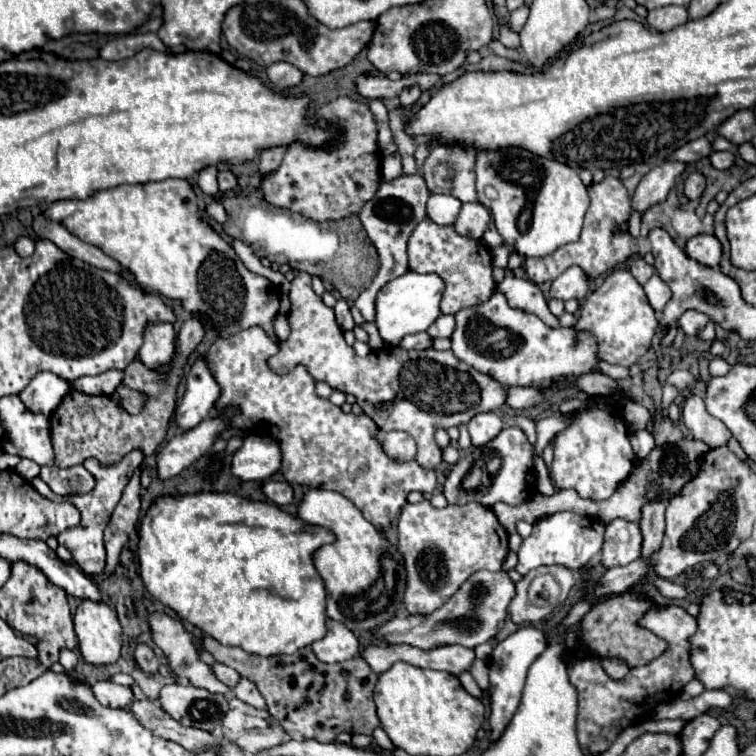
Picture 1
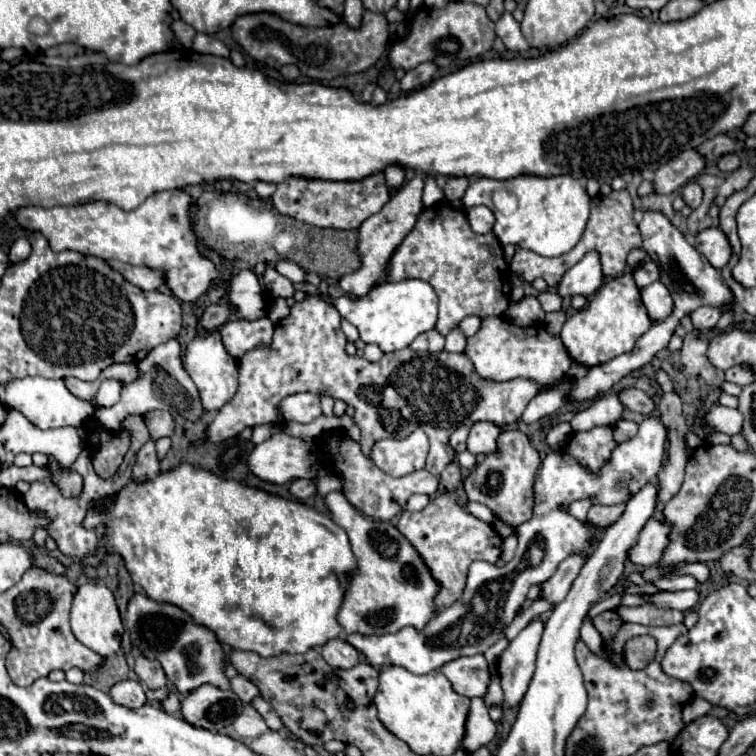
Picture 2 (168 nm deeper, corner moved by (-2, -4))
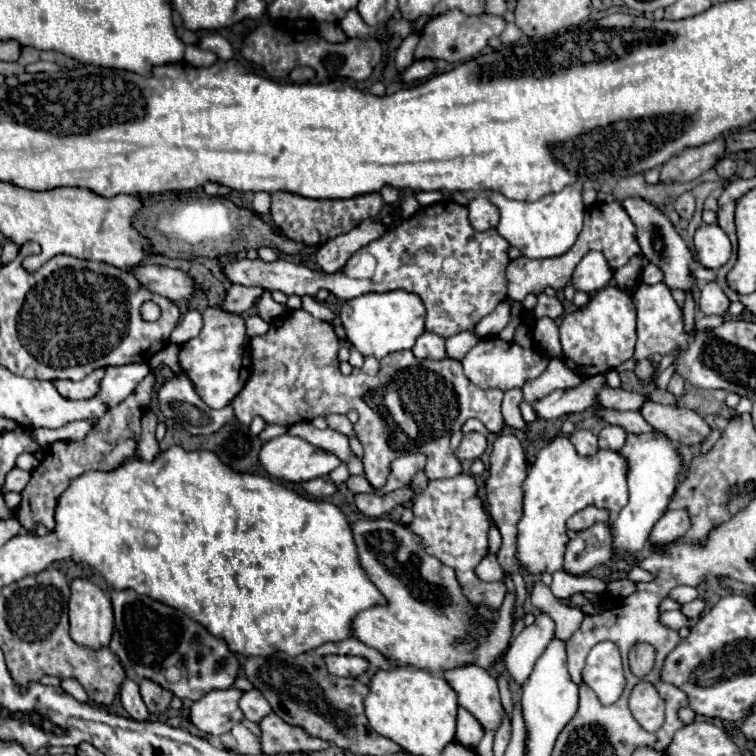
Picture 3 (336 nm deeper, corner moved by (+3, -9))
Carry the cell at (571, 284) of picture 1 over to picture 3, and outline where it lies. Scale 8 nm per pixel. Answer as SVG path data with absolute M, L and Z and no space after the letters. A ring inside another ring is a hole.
M589 252L573 272L575 288L587 294L595 294L601 288L605 288L611 278L613 278L613 270L609 268L601 252Z

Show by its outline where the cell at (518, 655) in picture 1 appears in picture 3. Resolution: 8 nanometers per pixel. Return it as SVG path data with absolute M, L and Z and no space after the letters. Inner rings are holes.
M539 614L535 624L527 626L509 646L505 660L509 674L513 676L515 682L523 684L529 674L533 672L533 666L537 658L543 654L547 644L553 640L555 634L555 622L551 620L549 614Z

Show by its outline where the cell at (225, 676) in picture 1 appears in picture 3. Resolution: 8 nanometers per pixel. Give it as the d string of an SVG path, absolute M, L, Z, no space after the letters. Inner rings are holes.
M255 688L243 694L239 706L241 706L245 718L251 720L251 722L255 722L255 724L259 724L267 714L273 712L271 706L269 706L269 702L267 702L267 700L263 698L263 694L261 694L259 690L255 690Z

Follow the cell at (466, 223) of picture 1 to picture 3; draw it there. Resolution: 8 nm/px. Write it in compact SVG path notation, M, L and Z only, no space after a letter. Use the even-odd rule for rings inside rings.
M479 194L469 202L469 220L475 230L483 232L487 228L497 226L499 210L495 204L491 204L491 200L485 194Z

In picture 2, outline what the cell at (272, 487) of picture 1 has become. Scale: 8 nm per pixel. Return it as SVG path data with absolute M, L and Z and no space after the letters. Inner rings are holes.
M294 479L288 487L288 493L294 497L294 499L306 499L310 495L316 493L316 487L314 487L314 481L312 479Z

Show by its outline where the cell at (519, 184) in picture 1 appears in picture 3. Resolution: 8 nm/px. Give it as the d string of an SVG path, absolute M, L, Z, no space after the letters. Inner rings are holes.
M565 186L561 192L543 196L537 202L509 200L501 192L491 192L491 202L501 208L501 220L497 232L515 248L519 248L527 258L555 258L565 254L577 240L583 228L583 202L581 190L575 186Z

